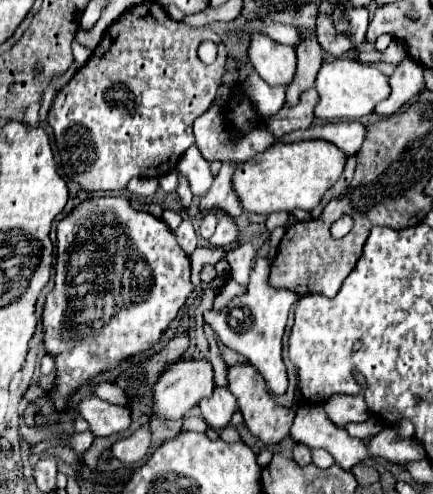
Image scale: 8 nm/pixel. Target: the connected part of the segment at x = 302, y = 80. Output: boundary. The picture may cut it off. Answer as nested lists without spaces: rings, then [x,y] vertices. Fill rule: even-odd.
[[[300,34],[298,38],[300,38],[300,42],[296,46],[296,56],[298,56],[296,74],[294,74],[294,80],[290,82],[290,86],[286,90],[286,104],[288,106],[294,106],[298,102],[298,96],[314,84],[316,74],[322,66],[322,60],[324,60],[322,58],[324,50],[316,42],[316,36],[312,36],[312,34],[302,36]]]

